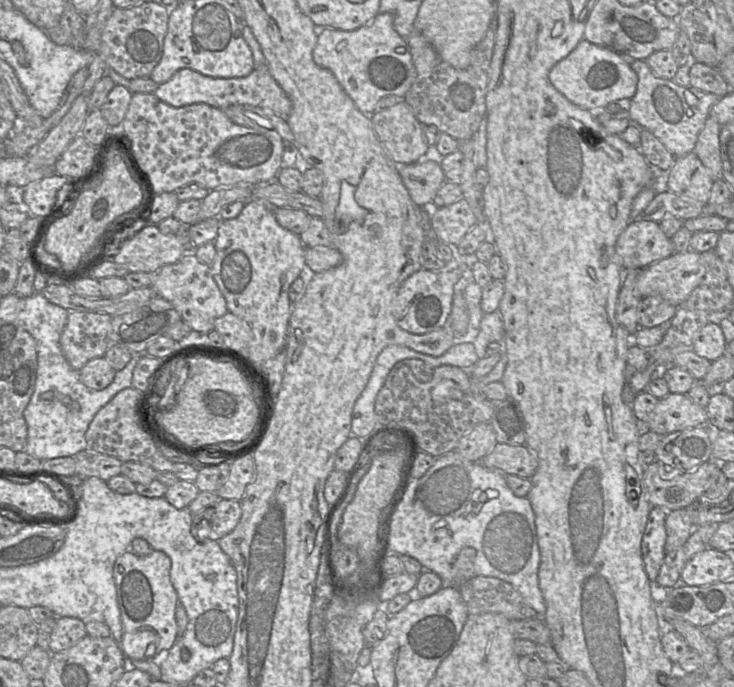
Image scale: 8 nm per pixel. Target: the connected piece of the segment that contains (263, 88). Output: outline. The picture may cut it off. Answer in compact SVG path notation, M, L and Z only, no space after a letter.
M265 64L256 66L249 75L240 78L213 78L191 69L182 69L166 83L159 84L154 95L176 108L198 103L219 109L234 105L250 105L270 109L282 118L287 118L292 109L290 99L272 78Z

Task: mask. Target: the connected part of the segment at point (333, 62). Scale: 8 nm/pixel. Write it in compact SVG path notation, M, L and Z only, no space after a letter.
M378 13L369 23L353 31L325 28L317 35L312 58L316 65L327 69L334 75L358 110L366 115L373 114L377 103L384 97L403 98L416 77L407 42L394 30L393 16L390 13Z

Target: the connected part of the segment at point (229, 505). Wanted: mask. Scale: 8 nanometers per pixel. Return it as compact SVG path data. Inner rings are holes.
M221 499L193 515L191 533L197 540L218 541L235 529L241 516L240 501Z

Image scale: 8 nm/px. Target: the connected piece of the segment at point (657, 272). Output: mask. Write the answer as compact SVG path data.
M692 250L674 253L642 269L636 281L640 297L660 295L672 305L679 306L706 273L700 254Z

